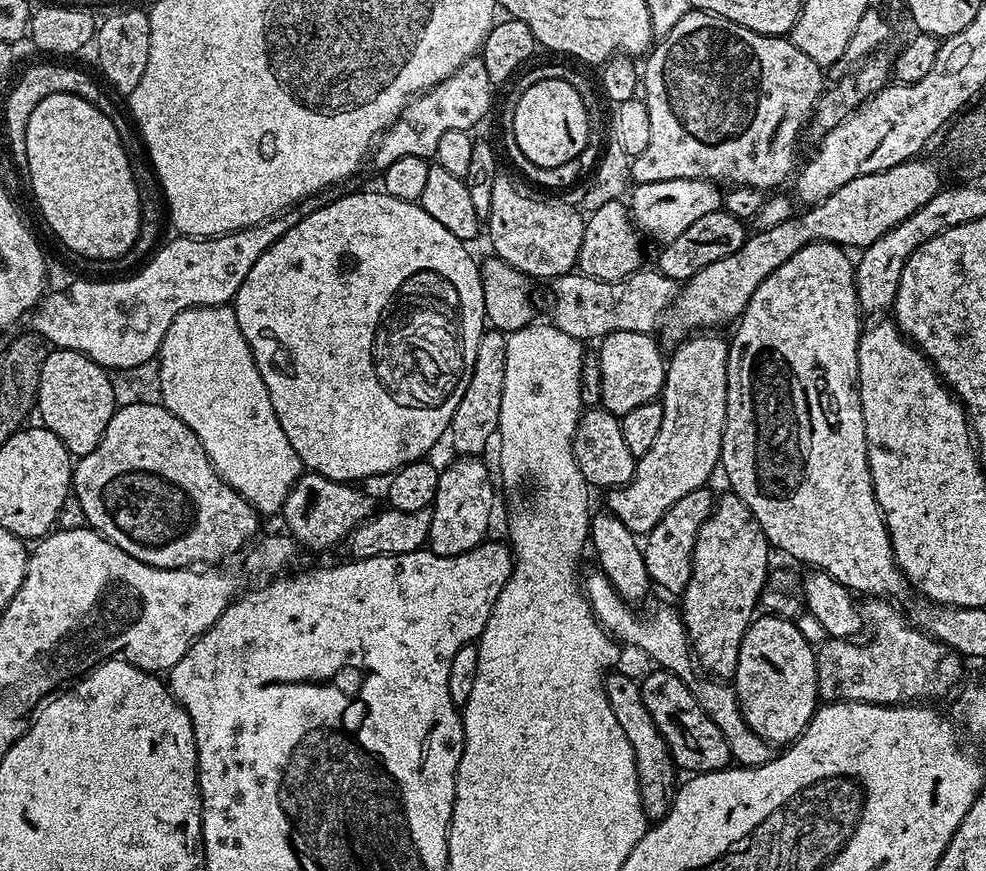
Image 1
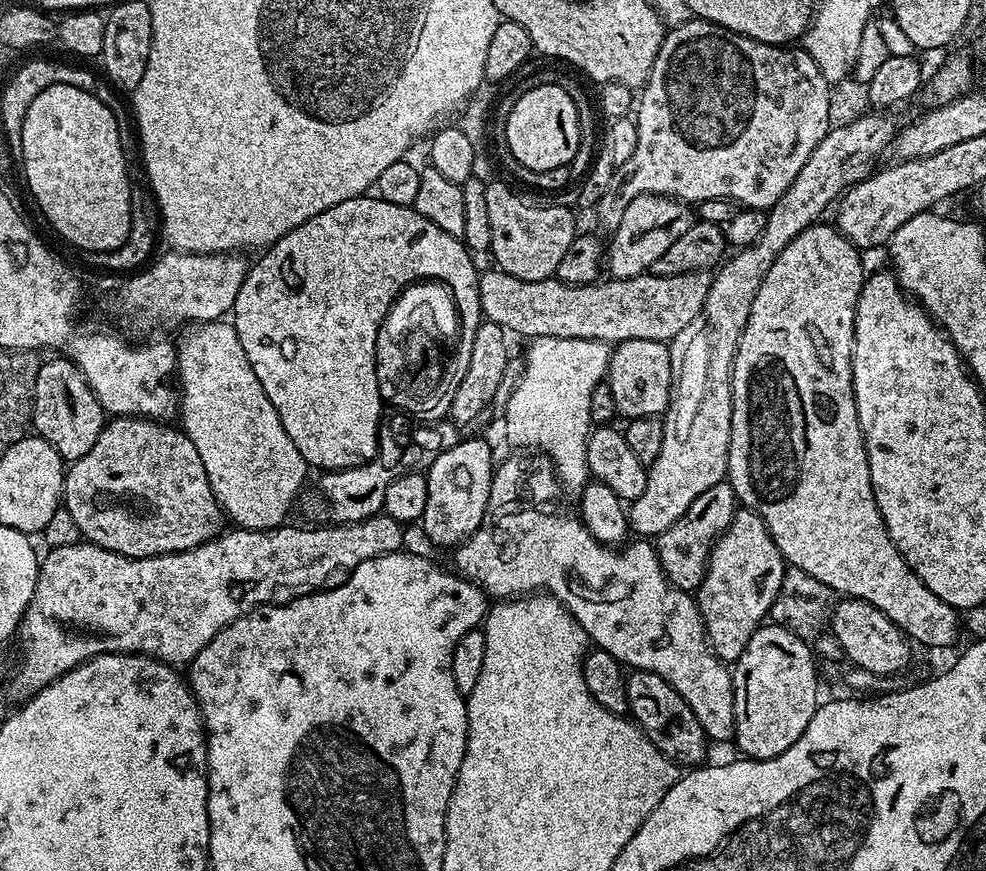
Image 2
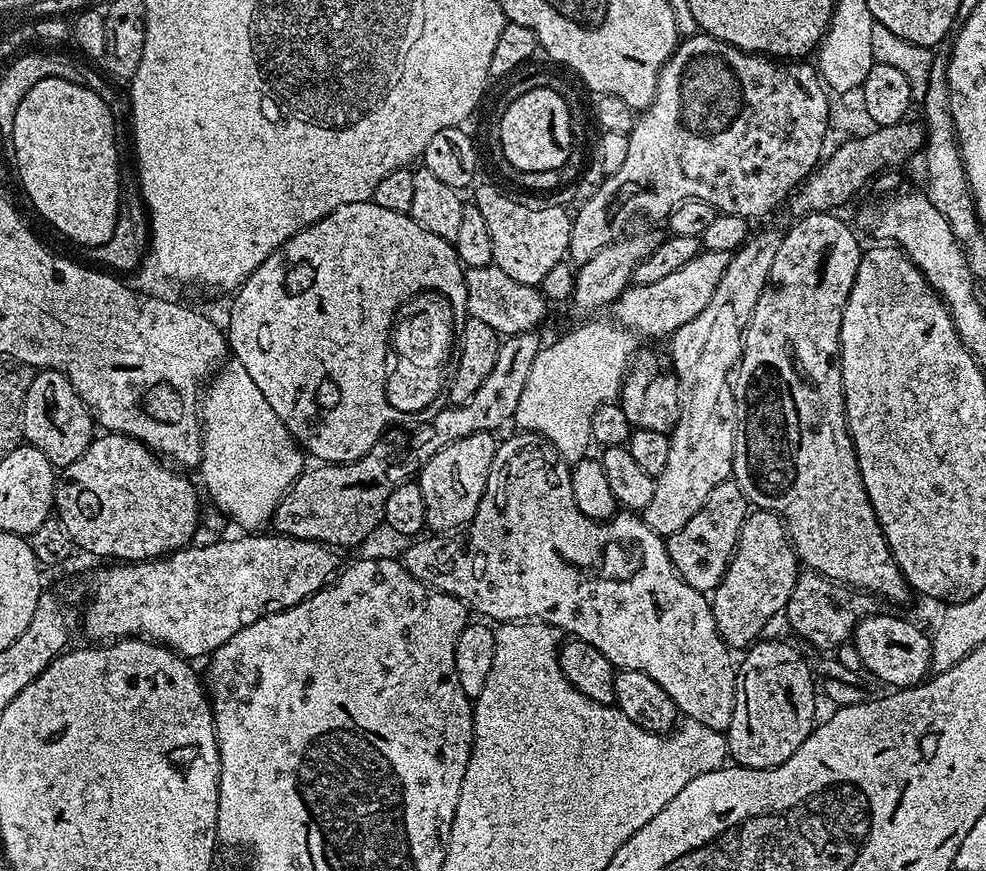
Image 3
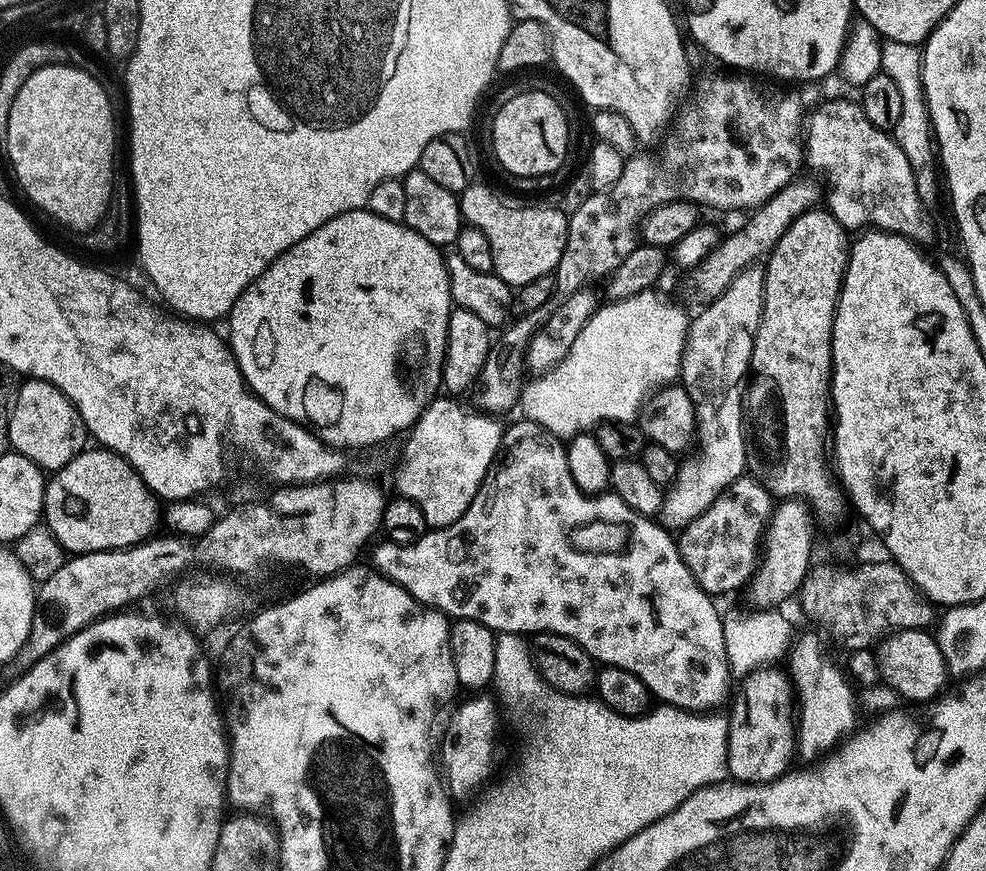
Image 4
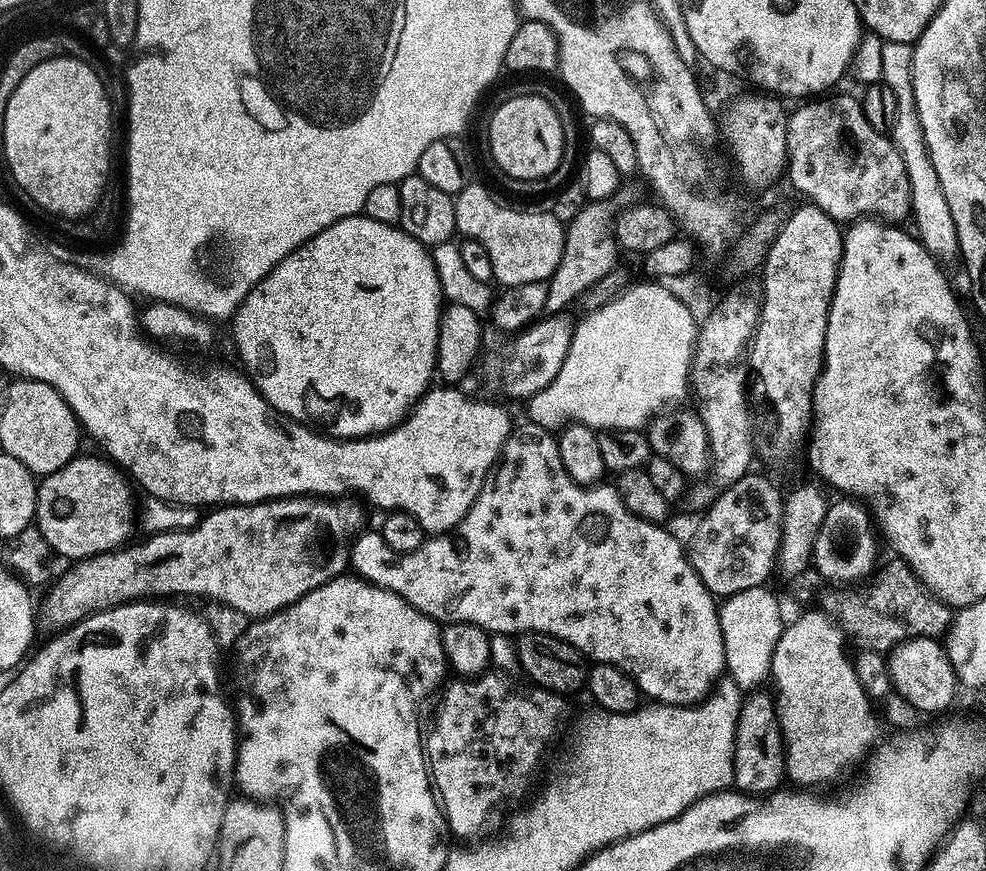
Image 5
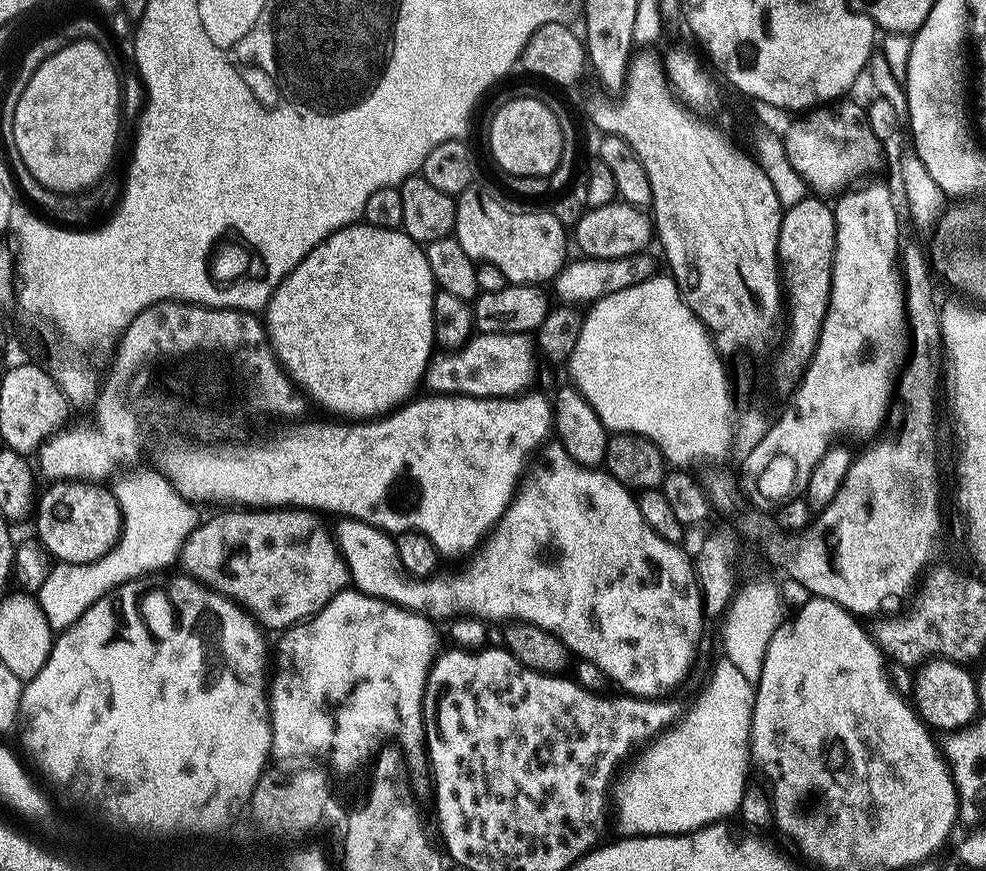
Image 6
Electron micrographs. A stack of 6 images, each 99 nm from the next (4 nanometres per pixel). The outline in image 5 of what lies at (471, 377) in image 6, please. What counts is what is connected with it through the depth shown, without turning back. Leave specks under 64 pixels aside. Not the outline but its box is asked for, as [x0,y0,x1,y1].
[484,314,574,402]

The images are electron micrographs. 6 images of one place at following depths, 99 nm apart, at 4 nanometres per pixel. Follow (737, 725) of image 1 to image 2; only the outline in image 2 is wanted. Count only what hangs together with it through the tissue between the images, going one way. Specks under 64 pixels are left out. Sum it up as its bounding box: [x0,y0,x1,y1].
[452,450,736,741]

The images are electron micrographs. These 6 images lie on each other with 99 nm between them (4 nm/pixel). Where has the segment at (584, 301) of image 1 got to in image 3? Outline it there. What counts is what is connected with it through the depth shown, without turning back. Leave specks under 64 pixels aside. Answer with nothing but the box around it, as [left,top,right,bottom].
[464,250,729,338]

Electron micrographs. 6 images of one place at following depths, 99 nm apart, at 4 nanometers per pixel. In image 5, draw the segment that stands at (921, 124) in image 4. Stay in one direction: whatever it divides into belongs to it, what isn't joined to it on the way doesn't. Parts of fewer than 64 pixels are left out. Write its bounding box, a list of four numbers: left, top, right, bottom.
[881,41,959,264]

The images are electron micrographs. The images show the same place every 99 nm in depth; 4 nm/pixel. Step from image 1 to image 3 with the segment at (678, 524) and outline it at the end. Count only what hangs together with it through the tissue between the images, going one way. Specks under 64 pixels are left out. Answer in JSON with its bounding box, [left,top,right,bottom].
[666,478,749,594]

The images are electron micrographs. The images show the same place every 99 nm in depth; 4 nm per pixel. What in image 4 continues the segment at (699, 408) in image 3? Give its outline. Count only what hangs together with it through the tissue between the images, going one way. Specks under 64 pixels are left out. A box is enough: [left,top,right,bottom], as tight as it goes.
[658,266,764,530]

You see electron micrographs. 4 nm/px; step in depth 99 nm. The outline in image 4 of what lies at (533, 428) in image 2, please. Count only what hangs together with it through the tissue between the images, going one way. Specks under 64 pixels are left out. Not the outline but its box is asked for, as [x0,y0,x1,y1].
[518,292,689,438]

